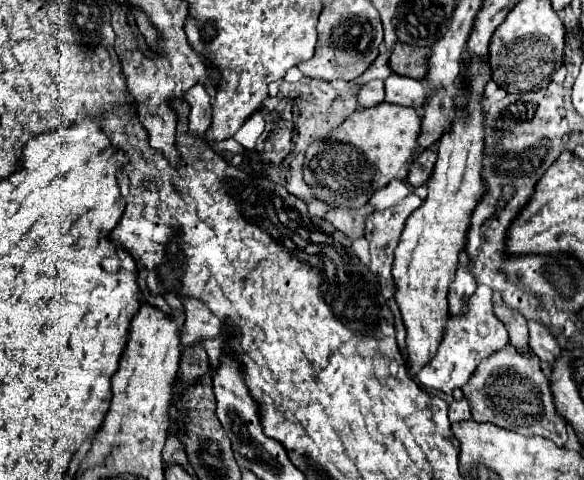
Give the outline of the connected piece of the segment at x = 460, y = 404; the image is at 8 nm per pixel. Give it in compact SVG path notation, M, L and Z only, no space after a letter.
M466 399L452 401L450 403L450 423L458 423L458 421L466 421L466 419L472 419L468 401Z

